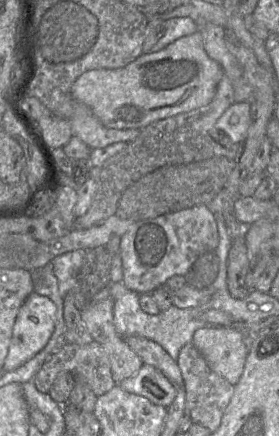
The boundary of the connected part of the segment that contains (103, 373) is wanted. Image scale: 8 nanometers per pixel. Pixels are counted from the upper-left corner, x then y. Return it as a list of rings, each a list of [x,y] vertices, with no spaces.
[[[94,340],[86,345],[64,343],[34,376],[35,387],[42,393],[48,393],[58,374],[63,371],[74,374],[75,380],[87,384],[96,396],[103,395],[116,385],[112,378],[109,355],[101,344]]]

